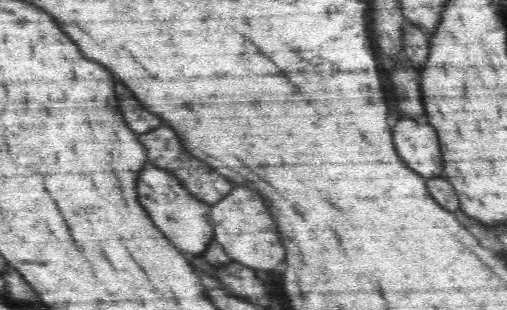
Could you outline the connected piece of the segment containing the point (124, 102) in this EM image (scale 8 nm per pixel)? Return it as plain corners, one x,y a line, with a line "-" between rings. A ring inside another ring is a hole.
117,84
115,92
117,92
117,100
119,100
119,108
123,112
123,118
127,120
127,124
133,132
143,134
143,132
149,132
151,128
161,126
161,120
157,116
153,116
151,112
147,112
123,84

